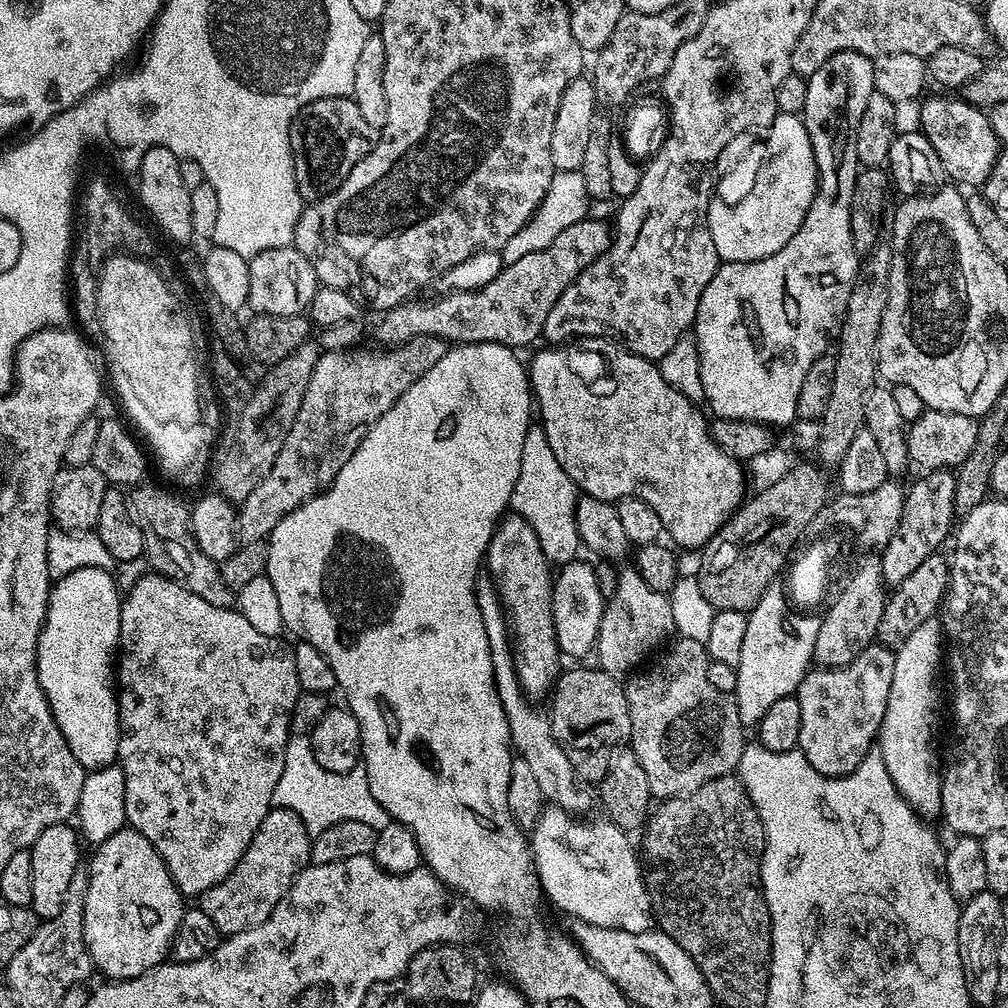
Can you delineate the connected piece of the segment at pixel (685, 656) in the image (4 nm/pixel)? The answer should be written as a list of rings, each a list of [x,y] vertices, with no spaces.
[[[681,636],[659,656],[657,664],[649,663],[626,684],[632,727],[630,751],[642,762],[653,797],[685,796],[739,769],[746,725],[738,714],[735,695],[714,690],[706,678],[709,659],[703,643]]]

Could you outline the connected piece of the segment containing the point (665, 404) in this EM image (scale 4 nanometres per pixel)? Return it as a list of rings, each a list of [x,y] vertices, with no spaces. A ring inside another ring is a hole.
[[[580,338],[575,342],[544,346],[544,349],[533,358],[532,364],[530,360],[527,369],[530,391],[534,397],[535,407],[538,409],[539,423],[546,434],[546,442],[550,442],[550,450],[554,450],[554,458],[558,458],[558,462],[562,462],[562,470],[566,470],[566,474],[570,474],[570,478],[583,495],[613,502],[627,496],[642,498],[642,502],[646,502],[646,506],[651,506],[654,514],[658,514],[658,518],[662,518],[662,526],[667,539],[677,549],[696,548],[696,550],[703,549],[705,544],[710,543],[719,528],[744,503],[746,499],[746,493],[744,493],[744,484],[746,488],[745,465],[741,461],[735,460],[730,454],[726,454],[726,450],[722,450],[722,446],[718,446],[718,442],[714,442],[709,421],[707,419],[704,421],[703,414],[696,409],[699,407],[693,401],[685,398],[678,390],[674,390],[674,386],[670,386],[670,382],[666,382],[666,378],[662,378],[659,367],[653,361],[635,356],[633,352],[621,348],[619,344],[610,340]]]

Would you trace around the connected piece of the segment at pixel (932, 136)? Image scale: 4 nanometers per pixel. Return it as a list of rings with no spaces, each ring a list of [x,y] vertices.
[[[940,95],[944,96],[932,96],[921,106],[919,131],[924,133],[930,146],[934,146],[934,151],[938,153],[938,159],[942,161],[949,181],[957,185],[983,186],[990,178],[996,159],[1002,151],[1001,140],[994,132],[989,113],[985,109],[974,107],[963,98],[955,100],[952,97],[955,95]]]

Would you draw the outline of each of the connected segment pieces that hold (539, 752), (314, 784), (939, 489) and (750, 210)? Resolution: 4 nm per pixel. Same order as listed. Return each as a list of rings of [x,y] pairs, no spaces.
[[[488,582],[477,583],[476,601],[478,610],[482,610],[482,622],[486,626],[486,638],[490,642],[496,697],[506,710],[513,749],[530,766],[531,773],[541,786],[542,794],[549,805],[566,810],[577,818],[587,817],[591,813],[588,811],[594,806],[597,807],[597,789],[589,781],[581,778],[578,770],[574,770],[574,766],[570,766],[570,758],[566,758],[566,750],[562,750],[562,746],[558,746],[558,742],[554,738],[551,719],[545,713],[543,716],[532,705],[535,703],[522,690],[516,673],[508,621],[504,615],[504,606],[500,603],[500,597],[496,595],[495,587]]]
[[[289,735],[286,754],[282,762],[282,778],[278,778],[278,786],[274,786],[272,803],[277,808],[288,808],[306,826],[309,837],[315,838],[322,834],[322,830],[330,830],[330,826],[338,826],[338,822],[366,822],[366,826],[374,829],[382,829],[390,823],[387,810],[370,794],[370,786],[366,778],[366,770],[362,766],[357,766],[349,772],[331,772],[322,766],[314,758],[311,735]]]
[[[946,468],[925,471],[912,485],[907,485],[902,518],[898,518],[898,530],[894,530],[890,542],[884,545],[878,556],[885,585],[900,584],[924,559],[943,549],[940,547],[944,539],[953,535],[954,521],[958,516],[954,506],[955,486],[956,477]]]
[[[777,111],[767,132],[764,160],[746,198],[736,205],[727,205],[717,198],[708,203],[710,238],[714,238],[714,250],[718,250],[721,261],[754,262],[778,254],[798,234],[798,226],[802,226],[806,210],[810,210],[810,202],[816,197],[818,173],[803,119],[794,113]]]

